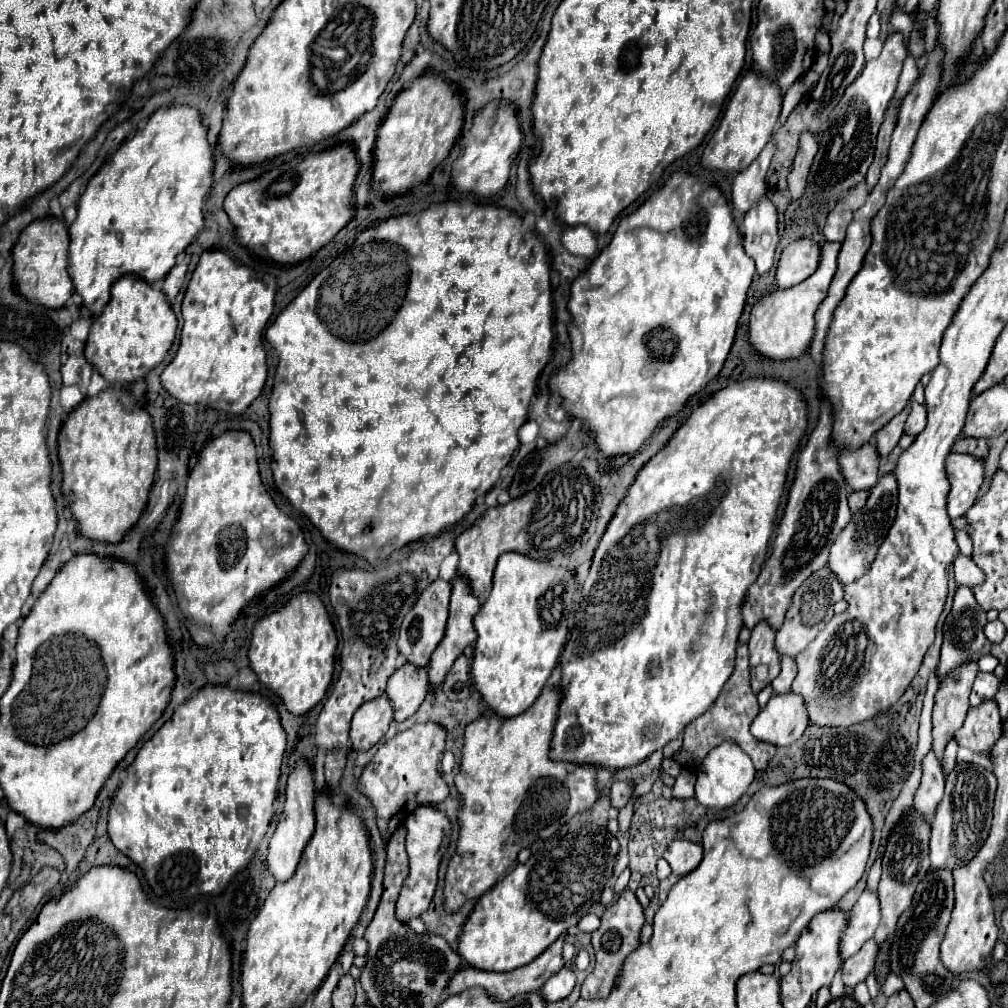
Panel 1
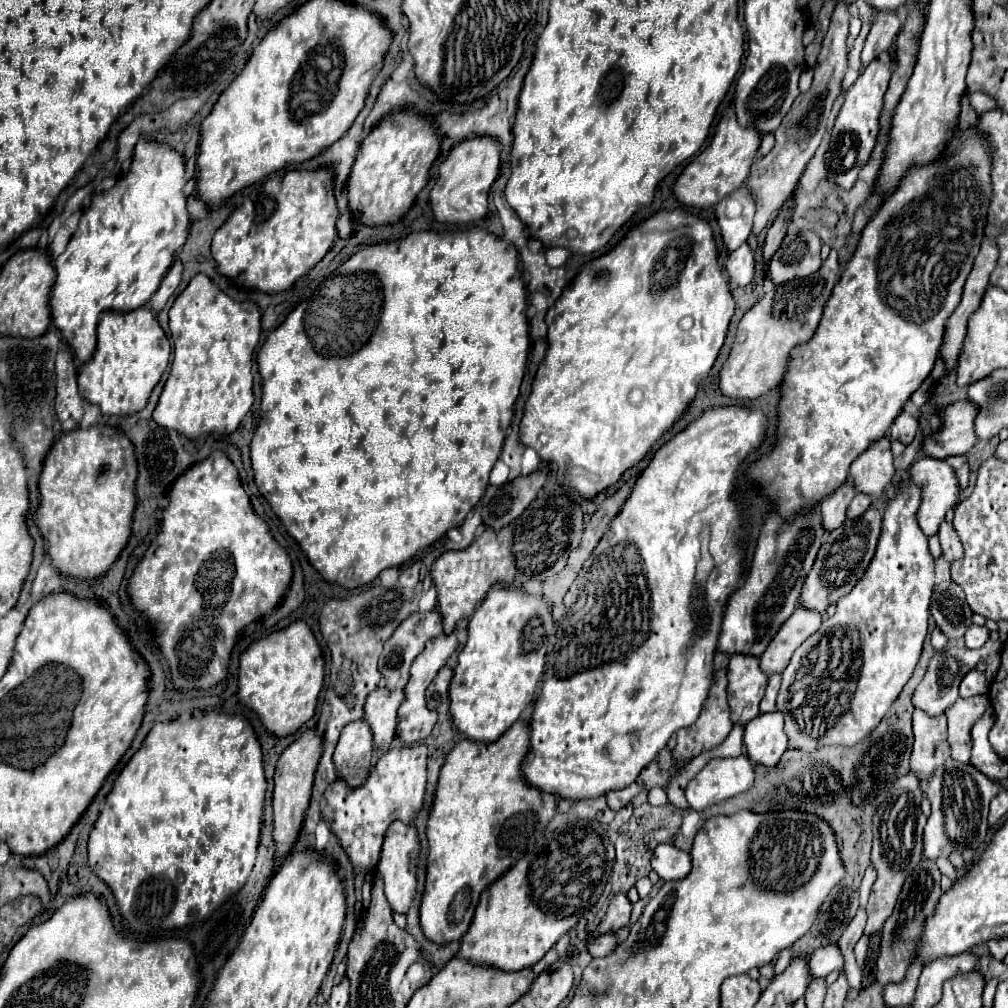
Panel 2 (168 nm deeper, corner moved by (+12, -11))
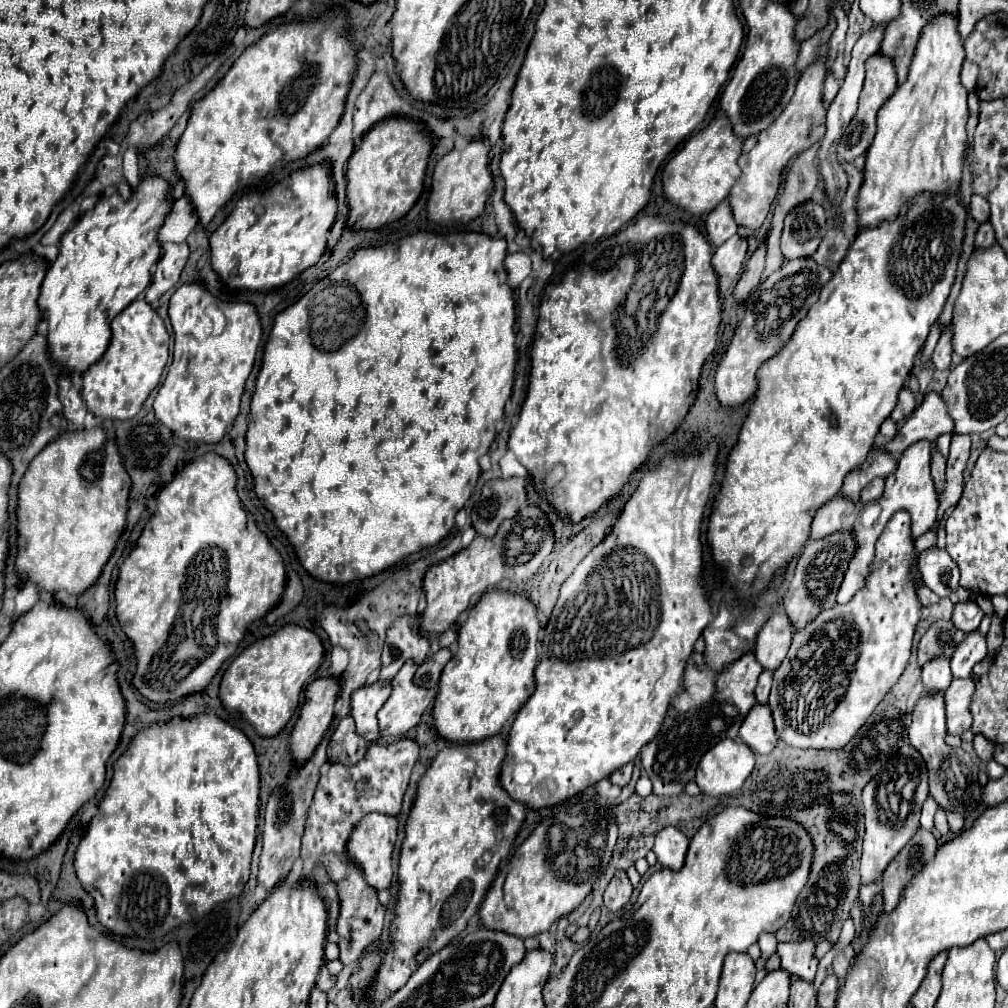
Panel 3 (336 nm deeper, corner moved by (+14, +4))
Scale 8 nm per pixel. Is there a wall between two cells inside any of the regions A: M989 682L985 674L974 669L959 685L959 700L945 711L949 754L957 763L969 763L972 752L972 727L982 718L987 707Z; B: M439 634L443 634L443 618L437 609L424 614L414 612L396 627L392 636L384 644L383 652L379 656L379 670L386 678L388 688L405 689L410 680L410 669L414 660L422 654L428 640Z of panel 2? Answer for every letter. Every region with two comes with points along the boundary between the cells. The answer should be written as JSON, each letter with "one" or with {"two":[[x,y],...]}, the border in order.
{"A":{"two":[[987,696],[972,695],[969,698],[959,697]]},"B":"one"}

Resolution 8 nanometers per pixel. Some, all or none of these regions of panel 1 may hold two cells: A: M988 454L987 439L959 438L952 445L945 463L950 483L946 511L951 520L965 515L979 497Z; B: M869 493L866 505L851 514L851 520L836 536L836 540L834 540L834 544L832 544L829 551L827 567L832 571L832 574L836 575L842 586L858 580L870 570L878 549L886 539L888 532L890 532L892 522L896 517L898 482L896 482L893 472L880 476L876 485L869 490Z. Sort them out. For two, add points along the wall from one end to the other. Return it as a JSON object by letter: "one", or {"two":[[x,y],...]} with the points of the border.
{"A":{"two":[[951,452],[969,454],[984,461]]},"B":"one"}

